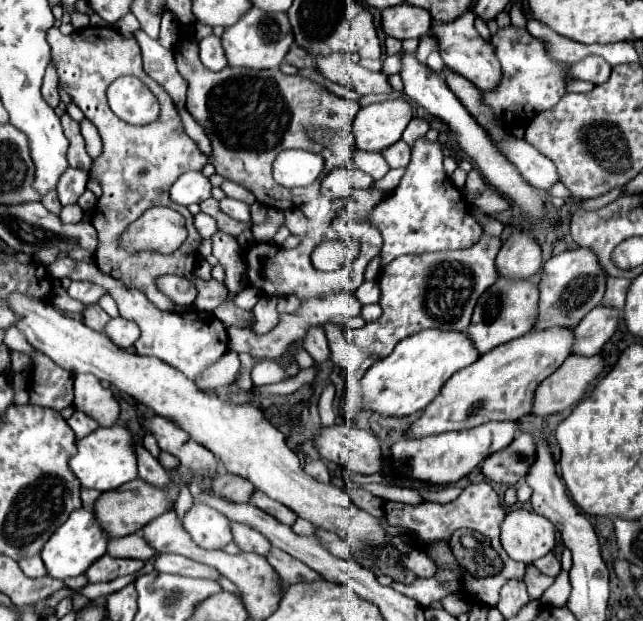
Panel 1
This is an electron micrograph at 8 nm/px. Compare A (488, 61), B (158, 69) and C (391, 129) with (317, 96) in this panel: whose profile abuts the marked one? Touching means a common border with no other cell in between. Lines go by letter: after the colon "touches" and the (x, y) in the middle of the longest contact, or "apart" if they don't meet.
A: apart
B: touches (181, 75)
C: touches (352, 129)

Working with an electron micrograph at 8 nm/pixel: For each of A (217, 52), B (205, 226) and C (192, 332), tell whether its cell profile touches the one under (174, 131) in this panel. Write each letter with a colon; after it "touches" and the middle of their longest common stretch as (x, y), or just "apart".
A: apart
B: touches (196, 228)
C: touches (134, 287)

